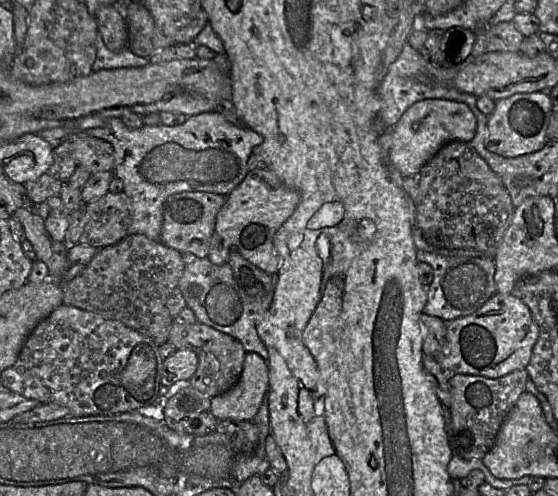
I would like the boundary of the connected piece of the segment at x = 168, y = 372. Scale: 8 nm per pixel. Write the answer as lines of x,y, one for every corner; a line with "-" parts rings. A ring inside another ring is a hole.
178,349
164,359
161,384
170,387
178,381
190,380
198,367
198,356
190,349

